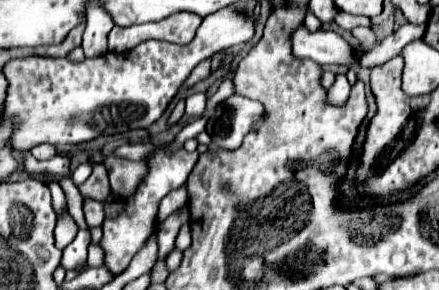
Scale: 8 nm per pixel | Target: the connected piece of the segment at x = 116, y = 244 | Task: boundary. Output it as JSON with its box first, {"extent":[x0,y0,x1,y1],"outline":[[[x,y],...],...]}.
{"extent":[101,150,199,274],"outline":[[[179,150],[175,156],[157,152],[149,158],[149,174],[145,176],[145,180],[139,184],[139,190],[133,198],[129,198],[125,202],[125,210],[119,218],[115,220],[105,220],[103,222],[103,238],[101,238],[101,246],[105,250],[105,266],[119,274],[123,272],[131,258],[145,246],[145,242],[151,238],[151,234],[155,232],[157,226],[157,210],[159,210],[159,202],[173,190],[181,188],[189,177],[189,172],[193,170],[197,164],[199,152],[187,152],[187,150]]]}

